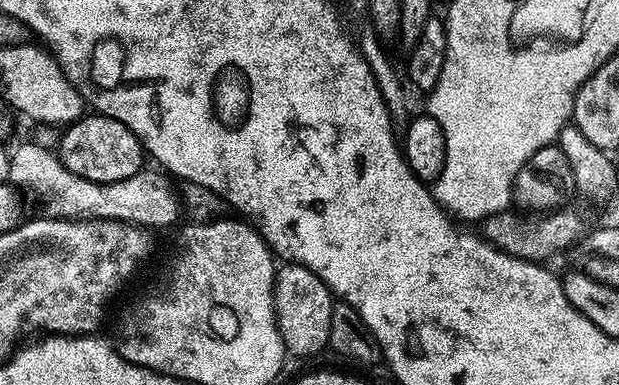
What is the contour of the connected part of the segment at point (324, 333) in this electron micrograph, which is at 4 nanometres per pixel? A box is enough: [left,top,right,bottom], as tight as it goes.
[273,263,335,359]

